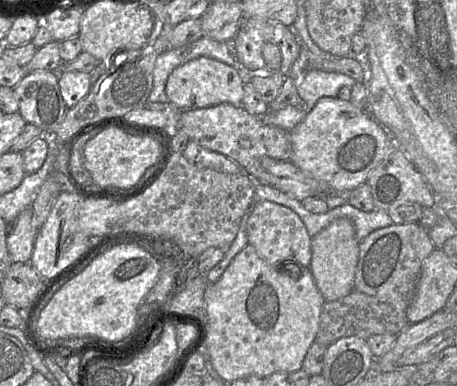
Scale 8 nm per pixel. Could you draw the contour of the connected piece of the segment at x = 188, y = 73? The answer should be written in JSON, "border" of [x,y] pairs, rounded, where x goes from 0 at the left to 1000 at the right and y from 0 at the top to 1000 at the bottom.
{"border":[[[433,148],[385,174],[368,197],[361,238],[394,285],[442,282],[484,267],[530,275],[534,215],[510,174],[455,148]]]}

